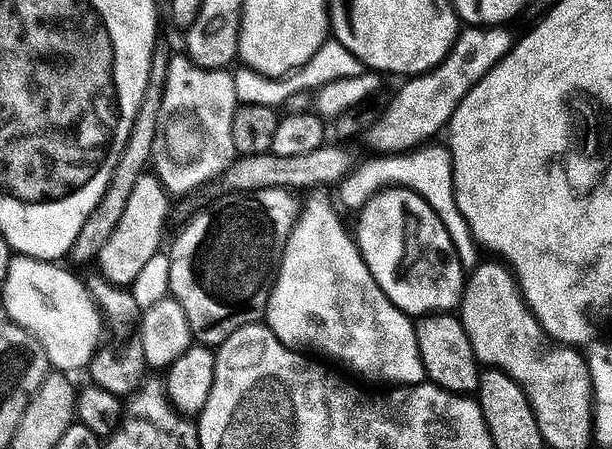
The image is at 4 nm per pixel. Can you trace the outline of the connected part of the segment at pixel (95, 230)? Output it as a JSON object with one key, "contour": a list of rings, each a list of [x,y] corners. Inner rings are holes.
{"contour":[[[165,44],[155,46],[148,88],[144,100],[140,104],[140,112],[134,121],[134,130],[131,132],[128,144],[120,156],[116,172],[108,184],[108,192],[104,192],[100,204],[96,204],[92,216],[88,216],[84,228],[80,228],[80,236],[76,236],[72,259],[74,258],[74,262],[78,266],[86,266],[89,262],[95,263],[100,258],[104,244],[107,244],[108,240],[111,239],[112,232],[115,232],[125,209],[127,209],[128,199],[132,195],[133,188],[136,187],[136,182],[147,173],[148,167],[151,165],[156,136],[158,135],[160,104],[164,100],[164,84],[168,84],[168,68],[171,57],[172,51]]]}

